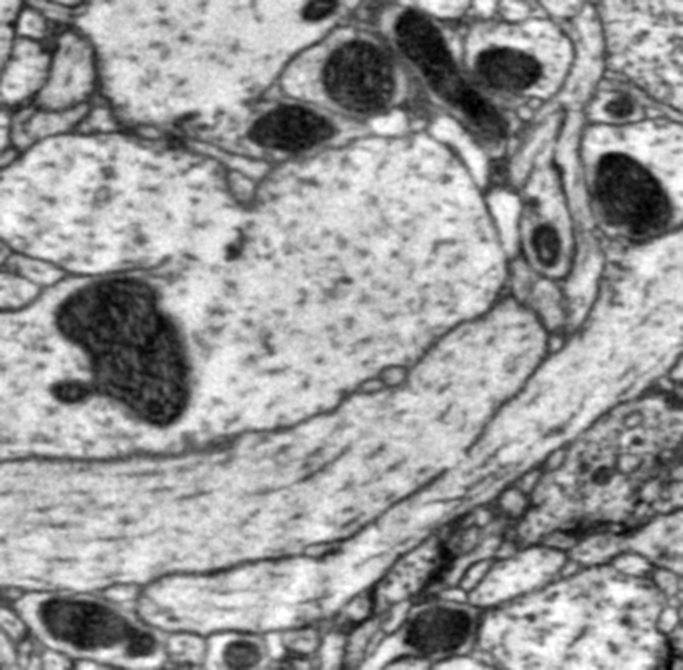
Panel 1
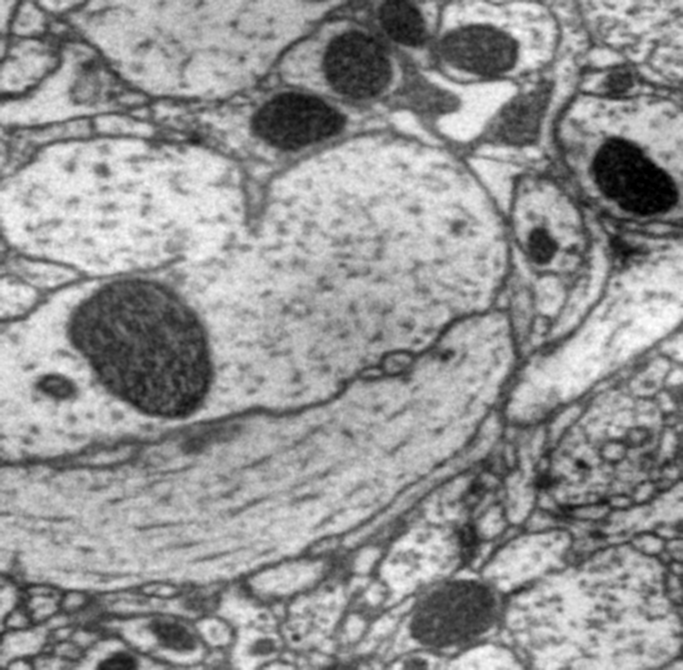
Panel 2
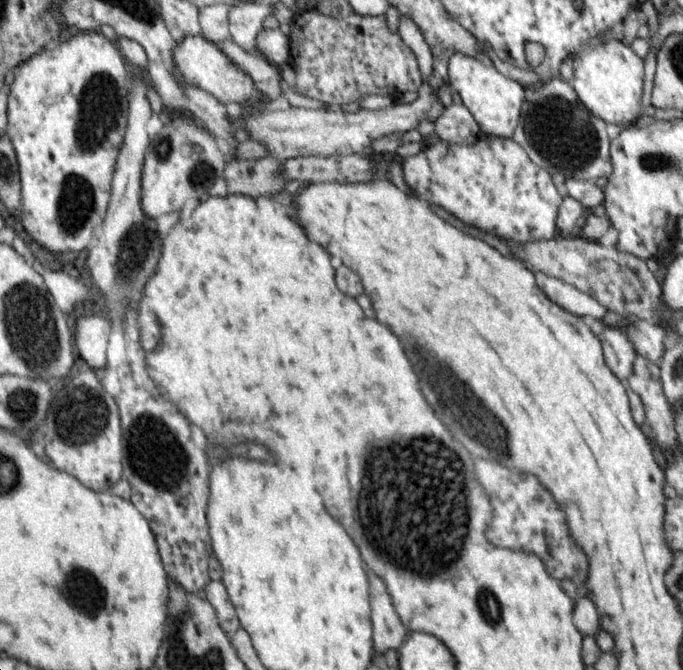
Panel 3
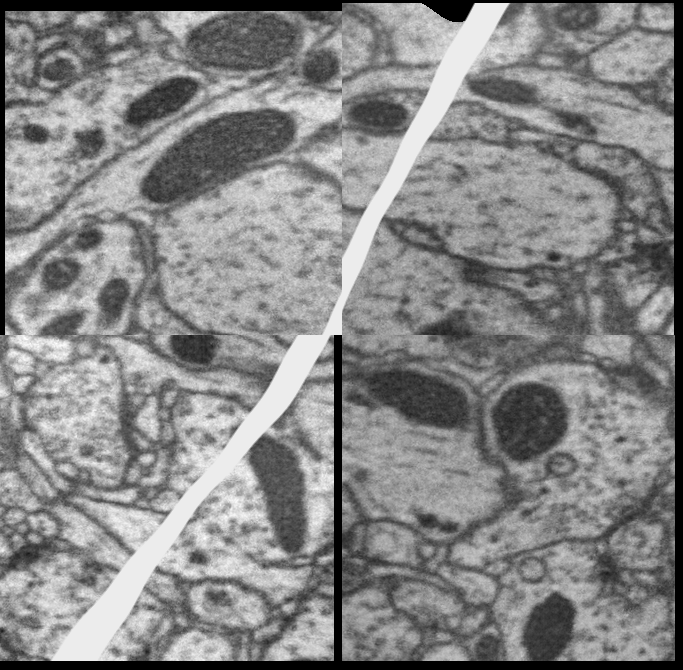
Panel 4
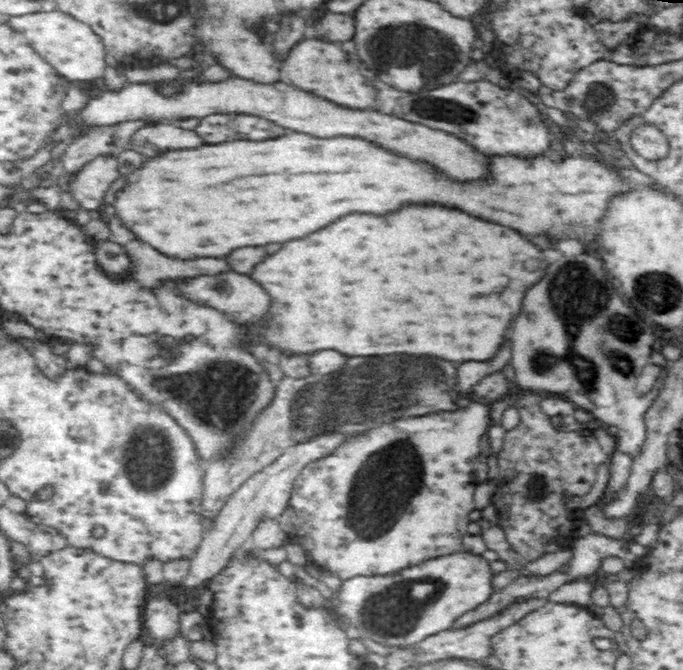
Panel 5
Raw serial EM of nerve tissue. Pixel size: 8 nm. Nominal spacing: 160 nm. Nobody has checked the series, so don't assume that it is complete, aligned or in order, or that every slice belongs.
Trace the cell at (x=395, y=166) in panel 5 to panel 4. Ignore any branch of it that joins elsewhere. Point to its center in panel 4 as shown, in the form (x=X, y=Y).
(x=508, y=206)

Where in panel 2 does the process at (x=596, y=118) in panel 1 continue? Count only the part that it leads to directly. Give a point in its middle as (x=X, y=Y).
(x=622, y=82)

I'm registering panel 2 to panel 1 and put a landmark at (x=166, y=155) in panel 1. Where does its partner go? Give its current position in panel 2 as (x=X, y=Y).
(x=164, y=155)

